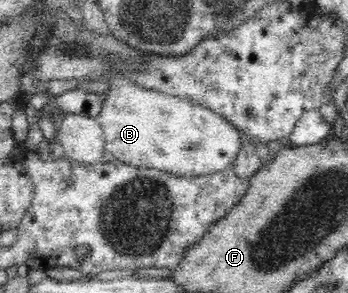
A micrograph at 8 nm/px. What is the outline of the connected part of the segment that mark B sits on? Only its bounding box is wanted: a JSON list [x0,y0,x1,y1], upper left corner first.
[97,75,244,175]

